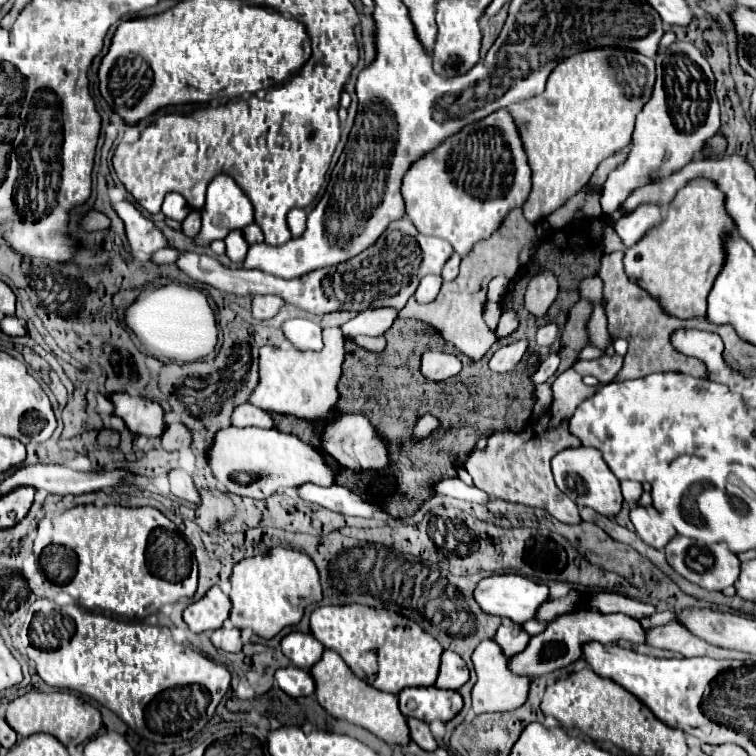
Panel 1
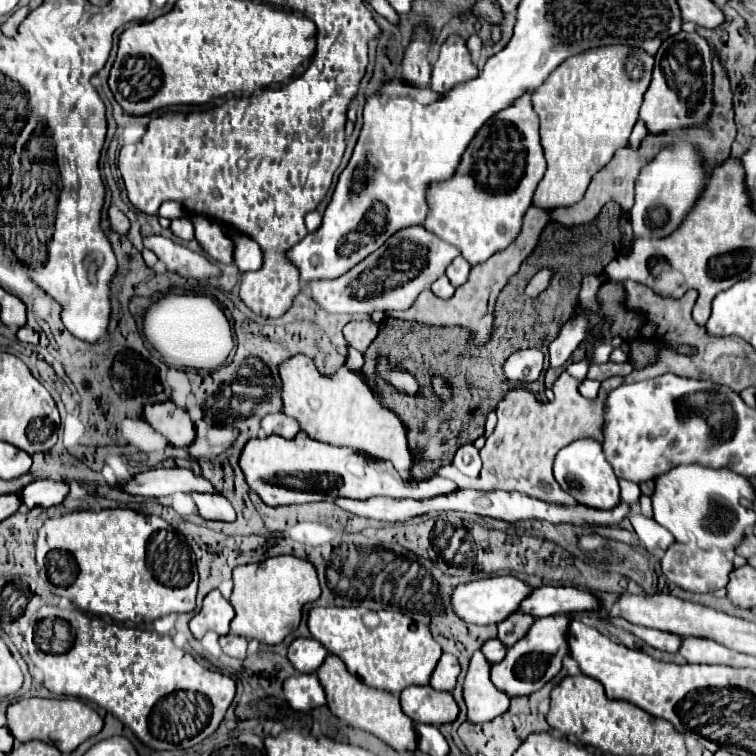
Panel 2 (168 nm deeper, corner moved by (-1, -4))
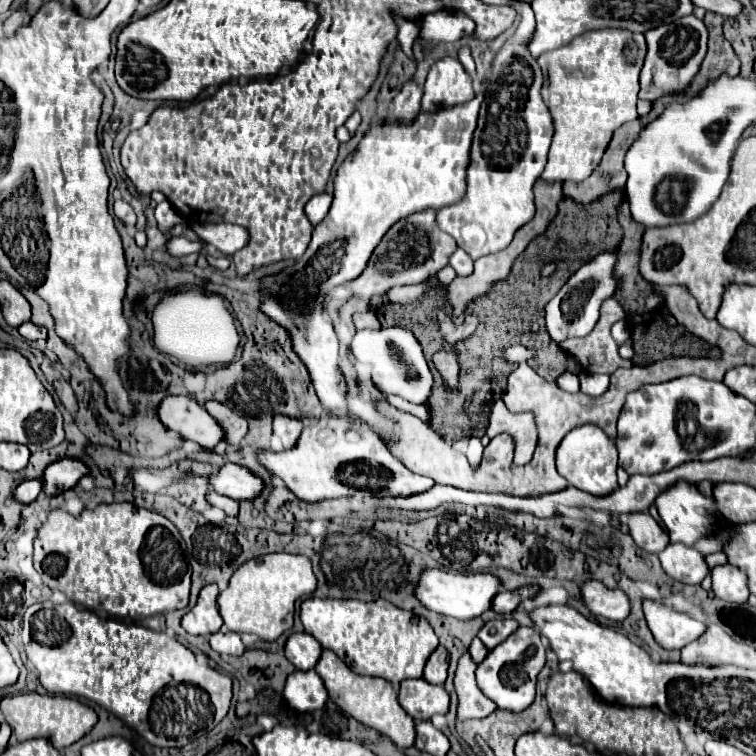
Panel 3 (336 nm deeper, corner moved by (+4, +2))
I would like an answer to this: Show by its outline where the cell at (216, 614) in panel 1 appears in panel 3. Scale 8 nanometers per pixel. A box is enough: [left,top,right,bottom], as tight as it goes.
[182,585,222,635]

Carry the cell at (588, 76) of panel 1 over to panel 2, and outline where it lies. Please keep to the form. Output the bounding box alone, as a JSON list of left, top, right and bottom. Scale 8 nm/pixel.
[533,45,653,209]

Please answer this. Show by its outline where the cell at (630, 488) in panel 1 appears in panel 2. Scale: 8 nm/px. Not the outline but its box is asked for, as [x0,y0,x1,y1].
[619,479,641,503]

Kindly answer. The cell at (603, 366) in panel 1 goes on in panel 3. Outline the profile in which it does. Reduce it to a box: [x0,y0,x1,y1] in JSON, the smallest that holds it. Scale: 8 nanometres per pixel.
[560,299,632,373]

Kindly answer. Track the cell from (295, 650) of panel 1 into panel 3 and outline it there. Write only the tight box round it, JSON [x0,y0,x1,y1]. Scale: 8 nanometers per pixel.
[286,633,322,671]

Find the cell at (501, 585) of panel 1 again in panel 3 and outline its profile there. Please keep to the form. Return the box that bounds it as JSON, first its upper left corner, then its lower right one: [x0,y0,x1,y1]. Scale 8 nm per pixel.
[416,569,502,619]

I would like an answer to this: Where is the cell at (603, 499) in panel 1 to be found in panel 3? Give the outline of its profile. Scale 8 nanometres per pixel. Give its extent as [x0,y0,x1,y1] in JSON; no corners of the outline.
[556,425,618,495]

